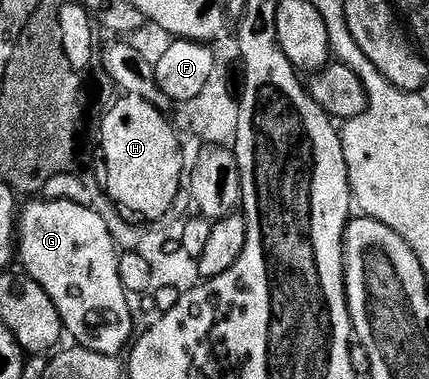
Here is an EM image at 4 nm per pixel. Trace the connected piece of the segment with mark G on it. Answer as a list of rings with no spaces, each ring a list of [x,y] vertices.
[[[46,200],[28,202],[31,203],[24,210],[22,207],[17,218],[17,258],[18,261],[23,261],[22,269],[27,277],[41,284],[41,288],[45,288],[49,300],[53,300],[61,316],[64,331],[70,337],[72,334],[82,349],[92,350],[98,354],[122,355],[122,350],[124,349],[124,353],[128,349],[136,333],[135,322],[131,319],[132,299],[123,286],[119,271],[121,254],[105,220],[90,206]]]

